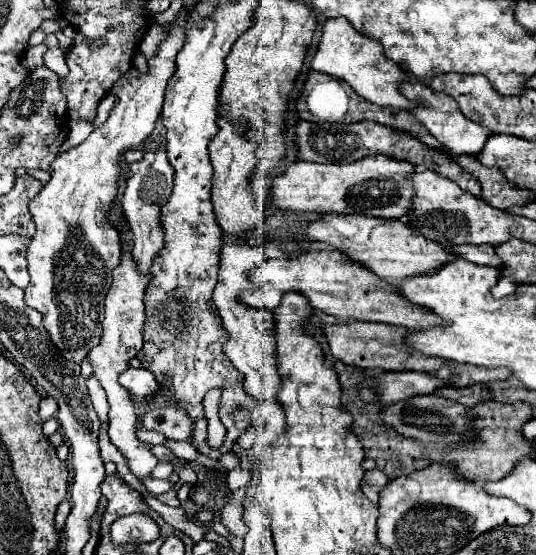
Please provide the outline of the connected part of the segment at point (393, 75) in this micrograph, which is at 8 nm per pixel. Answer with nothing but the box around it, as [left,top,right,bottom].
[312,17,416,109]

